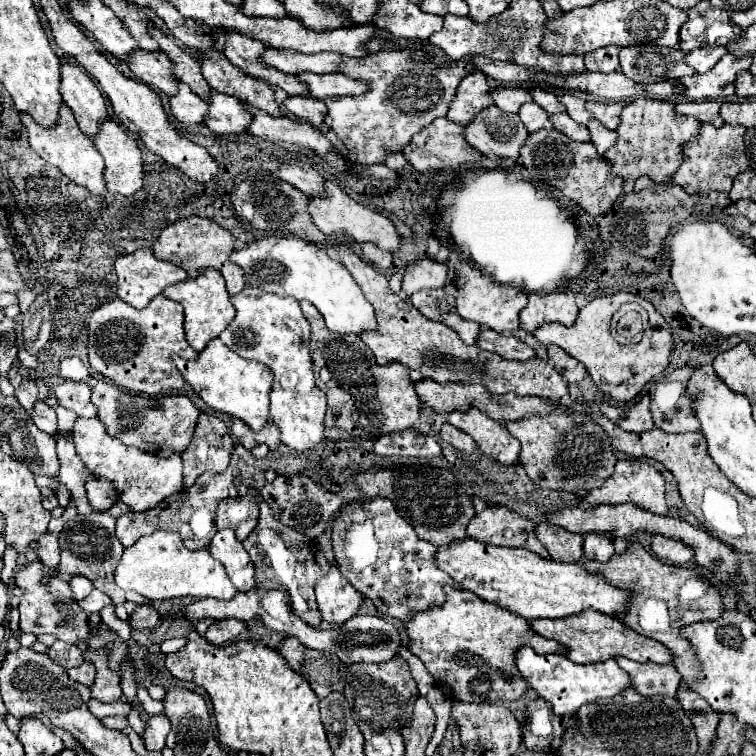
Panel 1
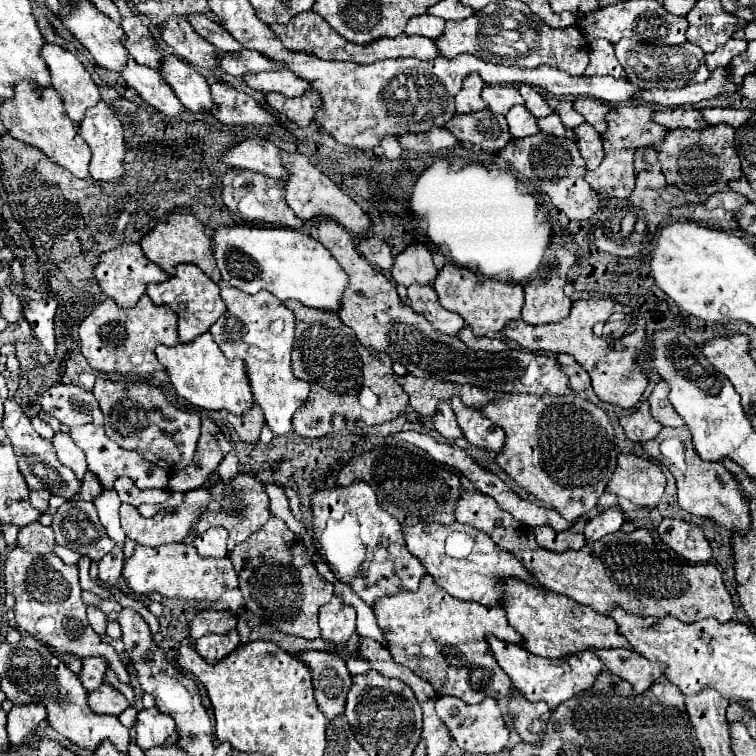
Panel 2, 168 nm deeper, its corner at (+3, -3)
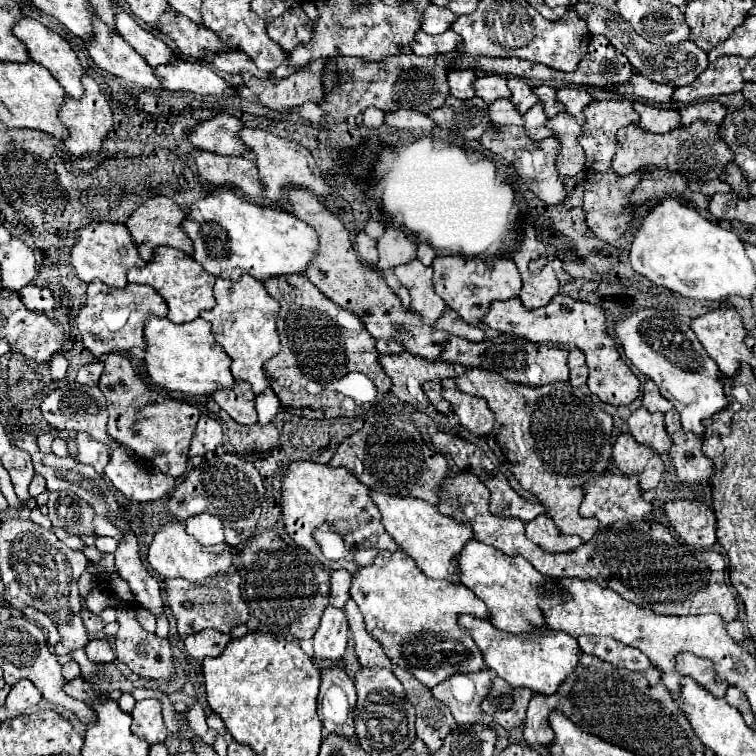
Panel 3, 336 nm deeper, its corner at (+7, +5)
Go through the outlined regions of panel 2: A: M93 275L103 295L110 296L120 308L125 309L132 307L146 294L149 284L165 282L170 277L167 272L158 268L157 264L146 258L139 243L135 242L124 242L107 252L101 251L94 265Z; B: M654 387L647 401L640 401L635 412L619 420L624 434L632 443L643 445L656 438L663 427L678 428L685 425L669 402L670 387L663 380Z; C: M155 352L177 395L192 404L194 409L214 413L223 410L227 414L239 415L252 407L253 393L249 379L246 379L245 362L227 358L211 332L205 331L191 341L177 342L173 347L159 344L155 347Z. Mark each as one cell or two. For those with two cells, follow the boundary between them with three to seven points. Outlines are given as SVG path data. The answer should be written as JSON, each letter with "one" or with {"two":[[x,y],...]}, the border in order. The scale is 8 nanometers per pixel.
{"A":"one","B":{"two":[[647,400],[650,413],[664,426]]},"C":"one"}

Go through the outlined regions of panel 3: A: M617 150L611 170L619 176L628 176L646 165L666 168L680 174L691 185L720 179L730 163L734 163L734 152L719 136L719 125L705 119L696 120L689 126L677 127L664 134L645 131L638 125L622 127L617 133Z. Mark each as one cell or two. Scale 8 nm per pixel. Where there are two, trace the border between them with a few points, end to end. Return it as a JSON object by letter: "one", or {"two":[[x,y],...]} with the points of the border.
{"A":"one"}

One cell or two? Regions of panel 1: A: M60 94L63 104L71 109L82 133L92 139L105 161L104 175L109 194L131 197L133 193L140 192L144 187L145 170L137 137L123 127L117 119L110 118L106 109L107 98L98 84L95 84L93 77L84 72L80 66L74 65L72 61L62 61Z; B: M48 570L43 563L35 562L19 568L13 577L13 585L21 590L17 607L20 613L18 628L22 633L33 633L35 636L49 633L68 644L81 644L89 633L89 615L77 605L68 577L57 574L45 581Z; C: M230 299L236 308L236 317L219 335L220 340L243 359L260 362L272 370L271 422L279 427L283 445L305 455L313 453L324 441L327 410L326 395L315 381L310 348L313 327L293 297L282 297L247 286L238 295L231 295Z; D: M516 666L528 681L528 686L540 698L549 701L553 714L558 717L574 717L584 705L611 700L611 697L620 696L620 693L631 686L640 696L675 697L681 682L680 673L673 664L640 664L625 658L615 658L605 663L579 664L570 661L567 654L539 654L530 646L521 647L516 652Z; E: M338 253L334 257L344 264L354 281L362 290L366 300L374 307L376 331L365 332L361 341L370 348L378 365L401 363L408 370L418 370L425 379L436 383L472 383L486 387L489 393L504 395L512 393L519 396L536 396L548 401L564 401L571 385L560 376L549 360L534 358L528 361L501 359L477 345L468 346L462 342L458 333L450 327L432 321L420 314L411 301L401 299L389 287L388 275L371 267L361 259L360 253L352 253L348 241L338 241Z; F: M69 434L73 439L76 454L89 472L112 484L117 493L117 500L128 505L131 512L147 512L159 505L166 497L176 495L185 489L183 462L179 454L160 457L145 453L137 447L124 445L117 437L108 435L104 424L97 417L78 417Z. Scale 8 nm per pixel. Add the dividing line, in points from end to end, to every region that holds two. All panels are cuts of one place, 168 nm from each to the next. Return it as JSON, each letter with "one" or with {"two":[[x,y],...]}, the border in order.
{"A":{"two":[[111,118],[104,120],[99,131],[91,138]]},"B":"one","C":"one","D":{"two":[[615,659],[617,664],[629,676],[631,685]]},"E":"one","F":"one"}

